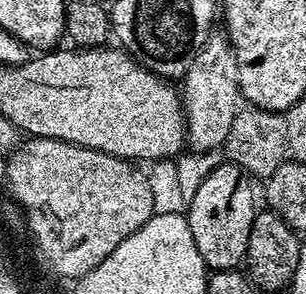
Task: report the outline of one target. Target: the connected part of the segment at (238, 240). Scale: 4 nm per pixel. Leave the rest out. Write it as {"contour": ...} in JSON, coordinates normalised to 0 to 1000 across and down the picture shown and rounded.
{"contour":[[[725,548],[686,592],[660,612],[660,626],[634,643],[627,684],[614,694],[614,741],[627,806],[641,820],[641,847],[654,847],[654,874],[667,874],[676,912],[690,925],[758,922],[781,905],[778,891],[807,878],[814,847],[814,793],[837,728],[830,704],[830,650],[817,639],[820,612],[788,568],[748,548]]]}

